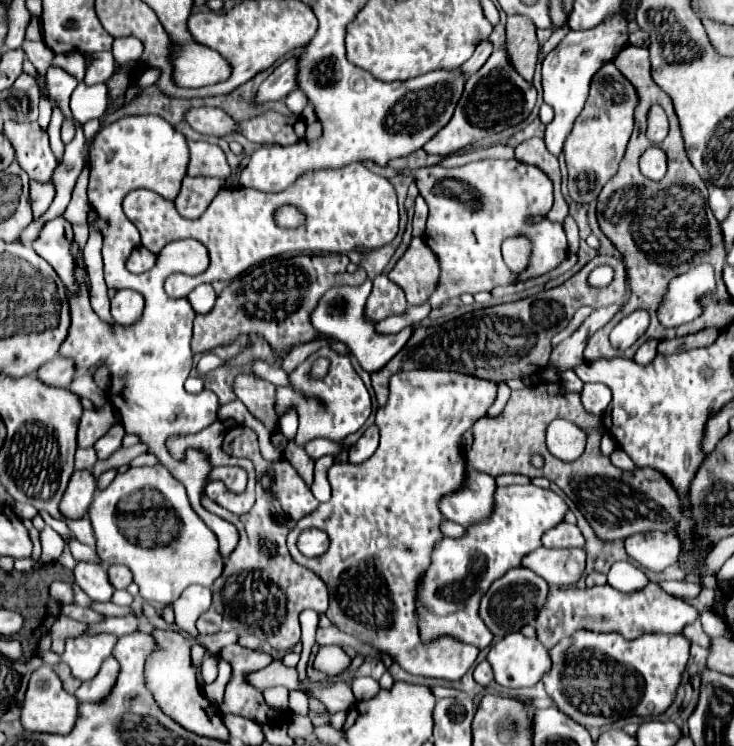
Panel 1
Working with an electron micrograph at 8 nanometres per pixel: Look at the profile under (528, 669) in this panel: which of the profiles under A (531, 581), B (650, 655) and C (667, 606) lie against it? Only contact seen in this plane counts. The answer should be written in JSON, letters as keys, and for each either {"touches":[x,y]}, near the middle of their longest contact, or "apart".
{"A":{"touches":[508,633]},"B":{"touches":[551,665]},"C":{"touches":[542,643]}}

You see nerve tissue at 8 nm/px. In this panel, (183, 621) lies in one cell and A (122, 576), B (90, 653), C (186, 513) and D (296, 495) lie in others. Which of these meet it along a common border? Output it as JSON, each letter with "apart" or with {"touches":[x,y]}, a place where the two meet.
{"A":"apart","B":"apart","C":{"touches":[186,588]},"D":{"touches":[211,597]}}

